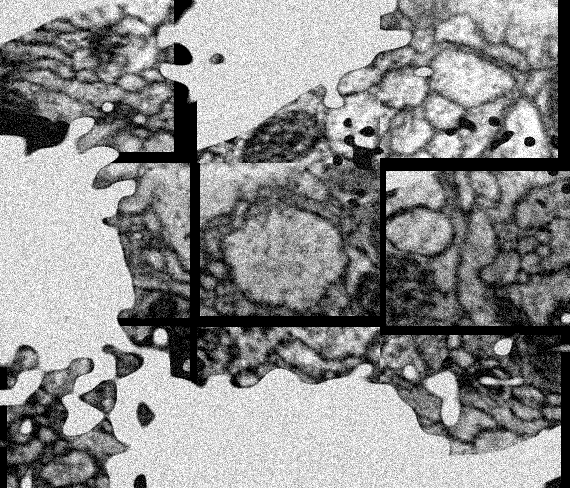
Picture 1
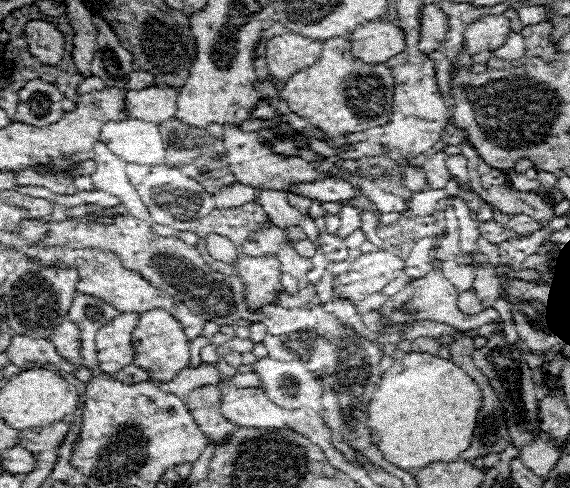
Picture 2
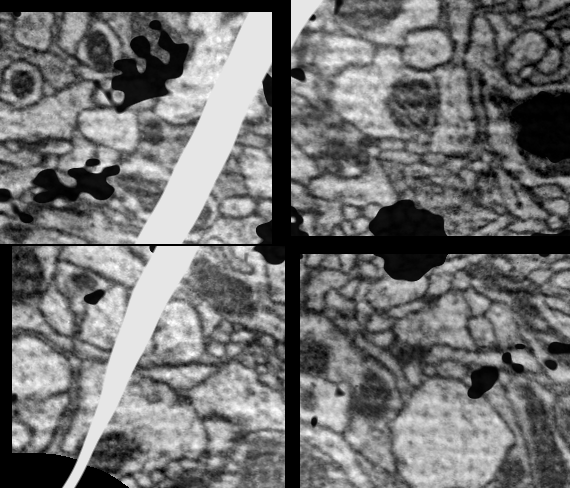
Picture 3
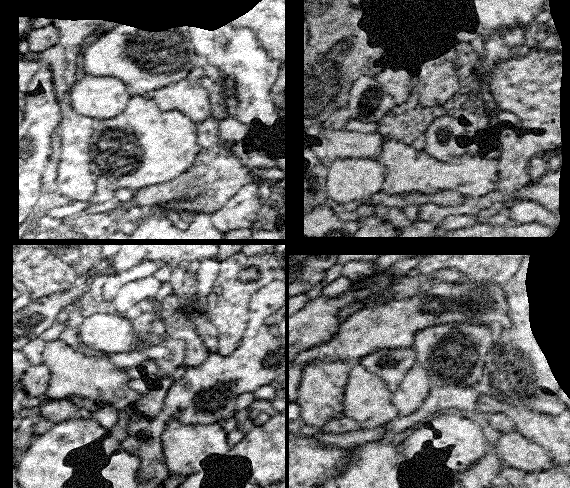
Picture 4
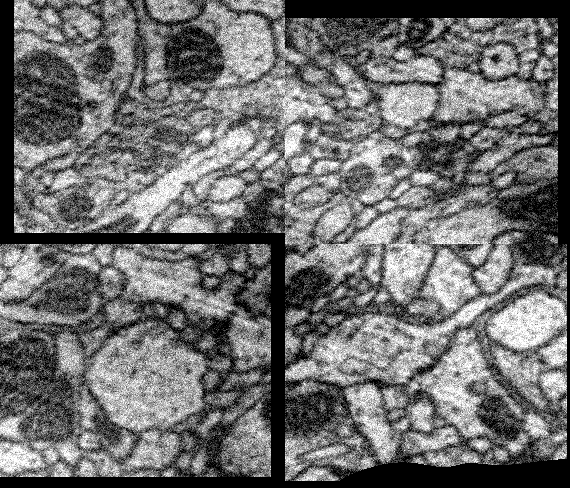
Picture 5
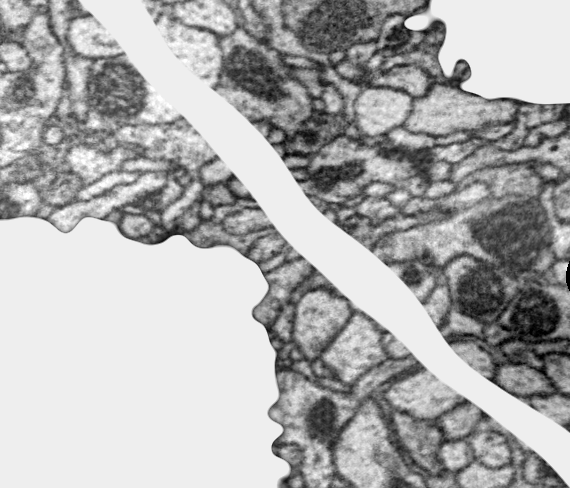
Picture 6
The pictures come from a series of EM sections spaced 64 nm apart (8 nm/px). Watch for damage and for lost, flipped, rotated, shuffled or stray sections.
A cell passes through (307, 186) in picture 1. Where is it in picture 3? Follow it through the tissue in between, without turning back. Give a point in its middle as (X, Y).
(459, 370)

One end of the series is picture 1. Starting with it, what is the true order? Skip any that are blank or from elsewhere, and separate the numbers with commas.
1, 6, 5, 4, 3, 2

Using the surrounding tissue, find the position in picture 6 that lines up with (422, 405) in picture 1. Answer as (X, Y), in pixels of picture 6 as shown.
(463, 68)

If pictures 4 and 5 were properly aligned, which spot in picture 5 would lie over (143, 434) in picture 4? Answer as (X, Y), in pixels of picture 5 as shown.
(211, 332)

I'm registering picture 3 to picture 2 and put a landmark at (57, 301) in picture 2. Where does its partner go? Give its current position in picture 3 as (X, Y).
(42, 269)

